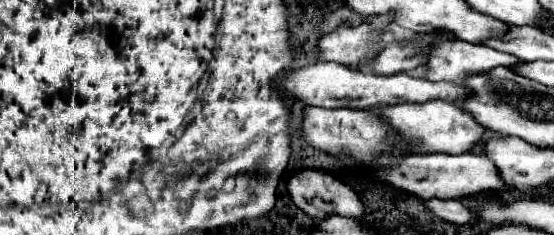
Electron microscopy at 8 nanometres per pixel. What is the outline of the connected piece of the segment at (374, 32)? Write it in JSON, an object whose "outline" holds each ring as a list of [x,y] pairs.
{"outline":[[[370,16],[368,24],[362,24],[358,28],[348,28],[348,26],[340,26],[338,30],[334,30],[332,34],[326,34],[320,38],[318,42],[318,62],[338,62],[338,64],[346,64],[346,66],[358,66],[360,62],[366,62],[366,58],[374,58],[374,52],[370,50],[376,48],[380,50],[380,34],[388,28],[390,18],[388,16]]]}

